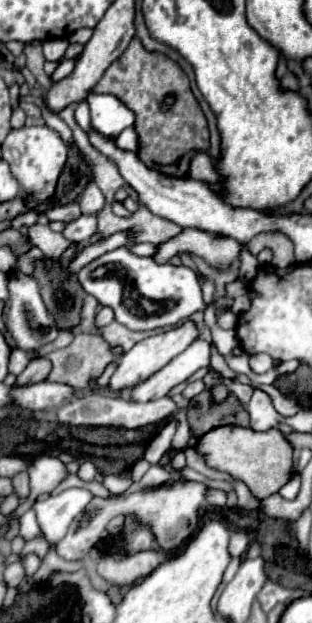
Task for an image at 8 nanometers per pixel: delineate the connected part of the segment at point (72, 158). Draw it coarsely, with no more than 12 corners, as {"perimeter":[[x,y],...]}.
{"perimeter":[[68,147],[52,199],[34,213],[76,203],[94,173],[78,147]]}

